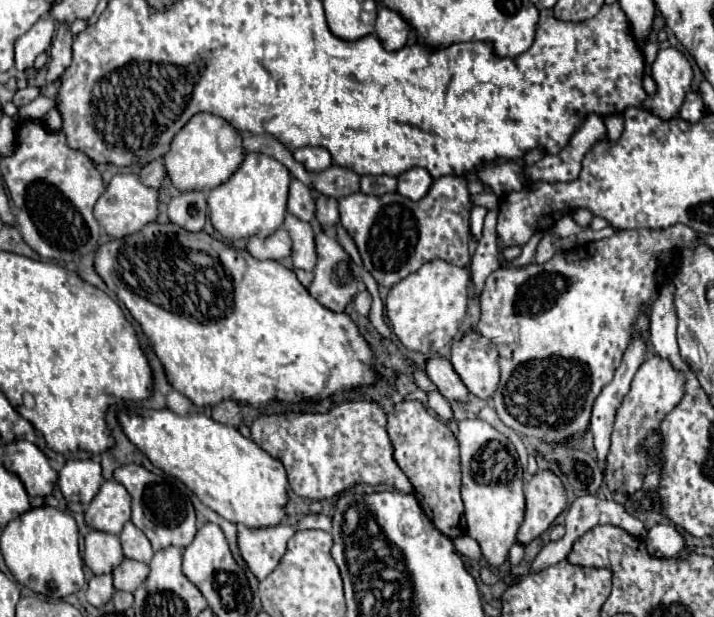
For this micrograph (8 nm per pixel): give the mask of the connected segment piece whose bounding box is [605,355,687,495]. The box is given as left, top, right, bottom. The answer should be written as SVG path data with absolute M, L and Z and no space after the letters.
M651 355L643 365L637 369L631 389L625 395L617 419L611 433L611 449L607 455L607 467L605 467L605 481L609 491L631 495L645 483L645 473L649 467L649 455L657 453L655 449L643 449L643 443L649 435L659 433L659 425L667 413L671 413L679 401L685 395L685 381L687 375L679 369L675 369L667 359L659 355Z

